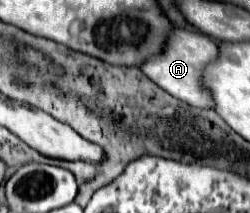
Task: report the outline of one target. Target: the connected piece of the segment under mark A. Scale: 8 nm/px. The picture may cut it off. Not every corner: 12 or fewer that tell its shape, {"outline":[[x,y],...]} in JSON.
{"outline":[[175,28],[161,56],[141,66],[155,84],[195,108],[215,108],[203,68],[219,48]]}

